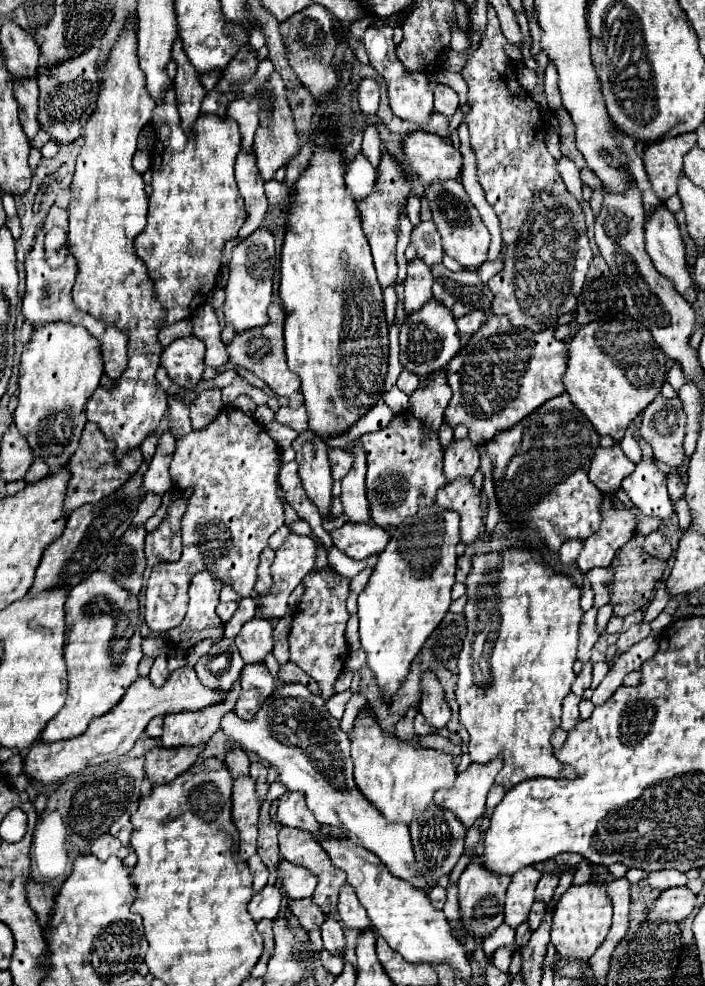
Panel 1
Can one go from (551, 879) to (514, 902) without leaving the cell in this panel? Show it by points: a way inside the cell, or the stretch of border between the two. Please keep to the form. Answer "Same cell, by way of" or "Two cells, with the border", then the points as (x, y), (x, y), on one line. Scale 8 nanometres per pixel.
Two cells, with the border (536, 900), (536, 886), (539, 882), (539, 879), (541, 878), (542, 873)

